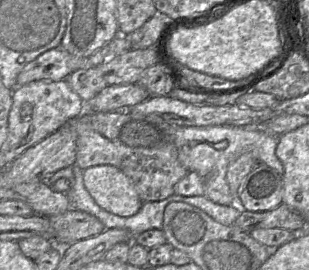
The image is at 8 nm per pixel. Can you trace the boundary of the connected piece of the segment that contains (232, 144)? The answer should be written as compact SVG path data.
M223 125L176 128L176 146L180 162L189 172L196 172L204 179L204 196L212 202L224 206L236 204L236 198L226 180L226 173L230 162L241 154L249 152L258 164L267 165L281 176L284 174L284 167L275 153L278 137L257 127Z

